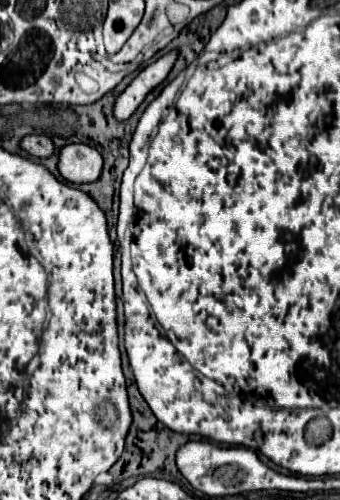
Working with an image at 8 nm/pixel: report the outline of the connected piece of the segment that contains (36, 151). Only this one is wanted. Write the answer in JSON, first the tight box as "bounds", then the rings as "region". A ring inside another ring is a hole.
{"bounds":[20,134,54,158],"region":[[[30,134],[30,136],[24,136],[20,140],[20,148],[24,152],[28,152],[30,156],[34,158],[48,158],[52,152],[54,152],[54,144],[50,138],[46,136],[36,136],[36,134]]]}

